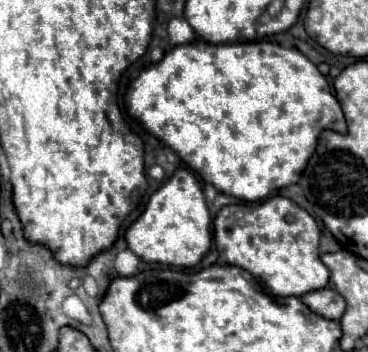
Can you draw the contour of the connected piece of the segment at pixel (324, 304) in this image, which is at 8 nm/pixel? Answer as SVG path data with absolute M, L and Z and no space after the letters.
M329 287L319 289L319 291L311 291L311 293L303 295L301 301L305 301L305 305L309 305L309 309L313 309L313 313L317 313L325 319L331 319L331 321L339 321L345 313L345 307L347 307L345 299Z

